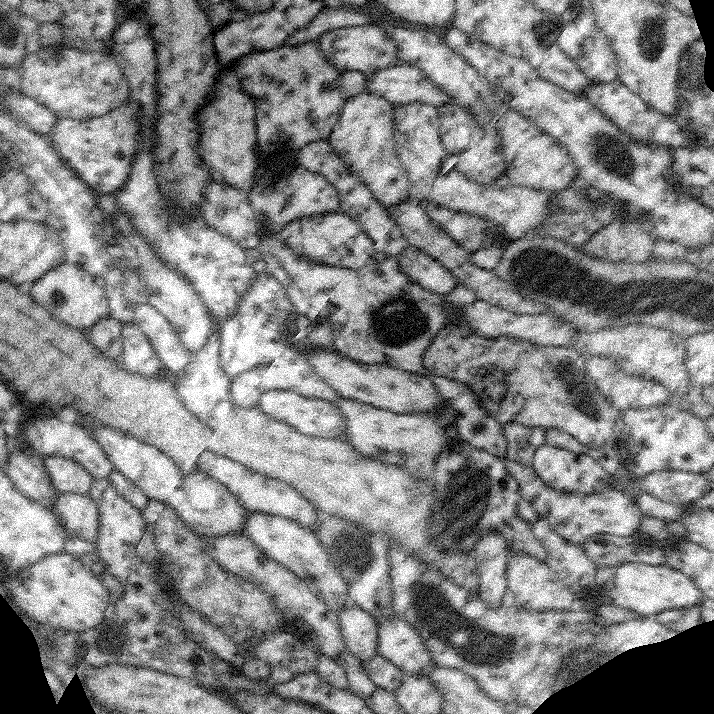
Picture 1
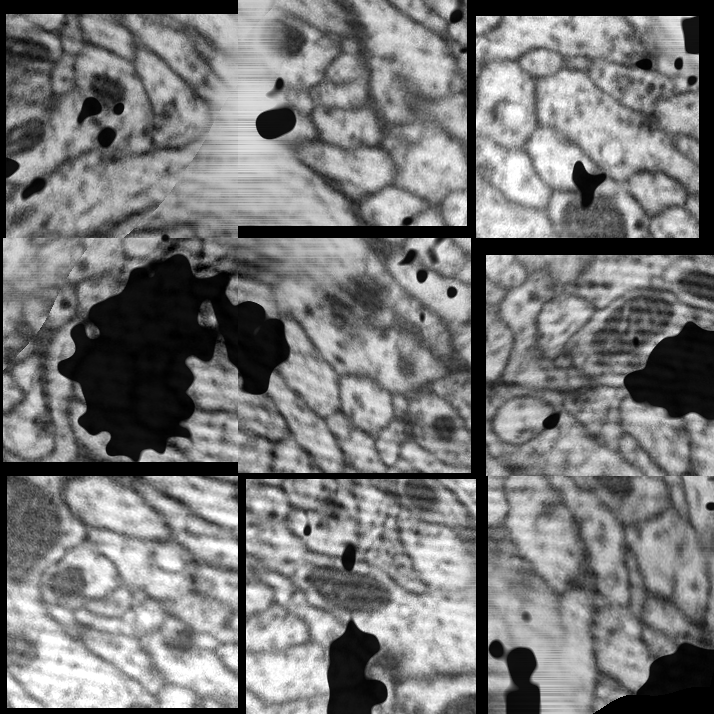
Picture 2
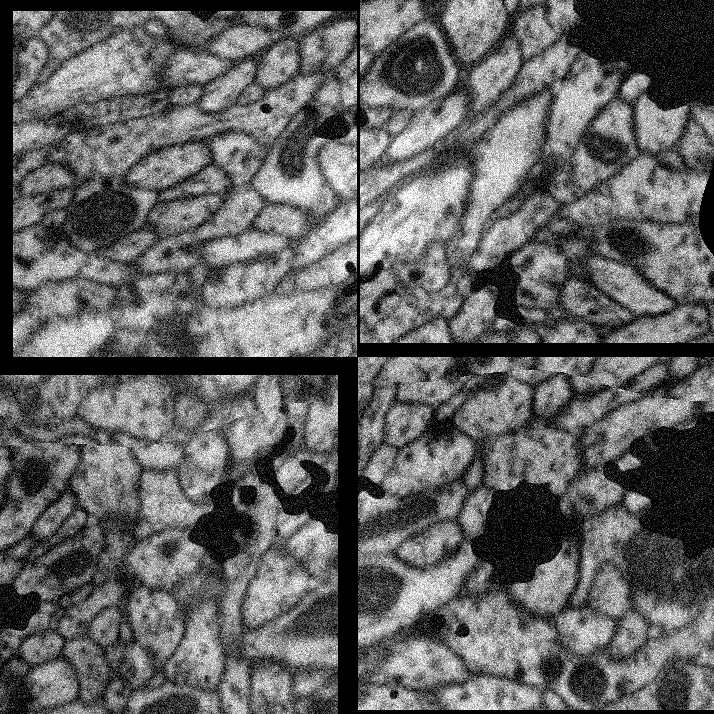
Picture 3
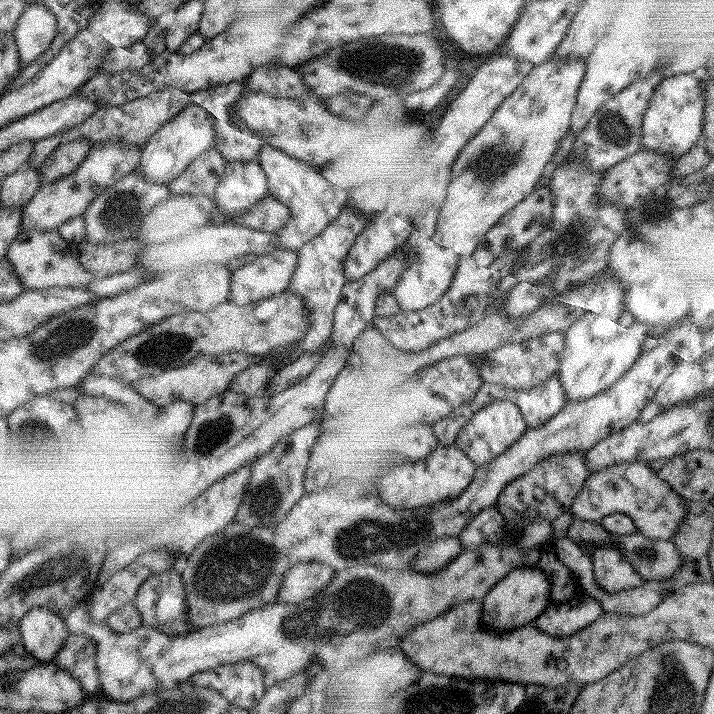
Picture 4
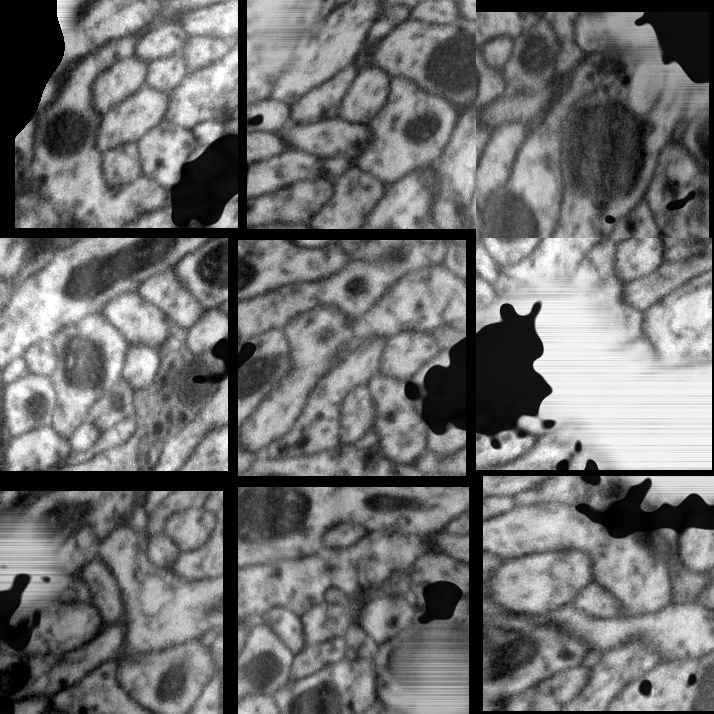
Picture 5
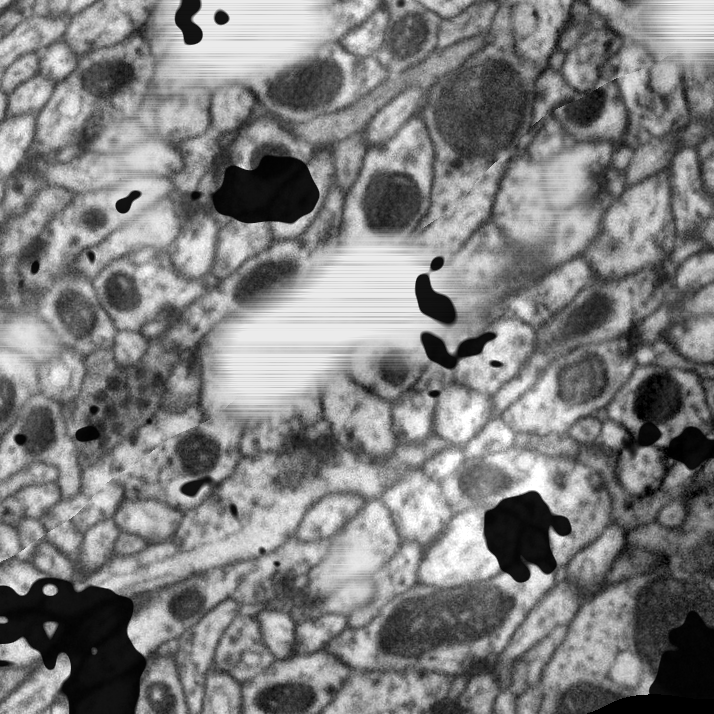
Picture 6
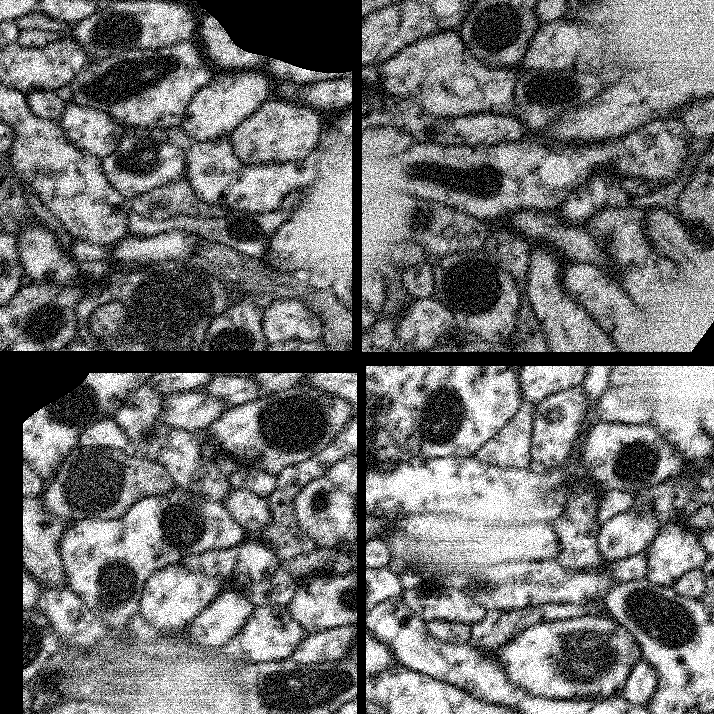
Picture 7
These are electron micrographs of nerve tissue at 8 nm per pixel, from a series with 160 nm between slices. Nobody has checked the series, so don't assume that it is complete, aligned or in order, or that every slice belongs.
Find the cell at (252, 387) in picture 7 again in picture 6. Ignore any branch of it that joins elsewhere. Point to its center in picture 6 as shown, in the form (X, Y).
(32, 97)

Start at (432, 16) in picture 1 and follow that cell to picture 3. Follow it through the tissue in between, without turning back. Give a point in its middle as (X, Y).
(543, 582)

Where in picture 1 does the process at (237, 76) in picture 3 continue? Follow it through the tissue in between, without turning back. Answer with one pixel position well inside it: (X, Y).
(204, 503)

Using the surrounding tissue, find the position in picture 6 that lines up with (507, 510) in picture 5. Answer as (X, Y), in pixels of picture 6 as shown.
(456, 474)

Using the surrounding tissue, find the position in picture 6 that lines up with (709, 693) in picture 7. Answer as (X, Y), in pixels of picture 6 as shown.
(584, 504)

